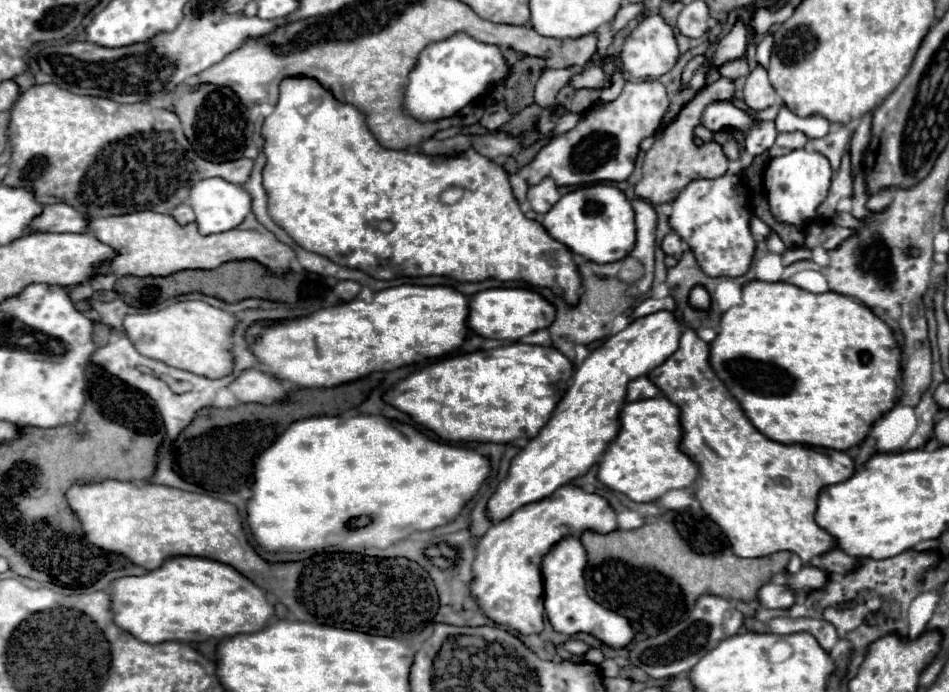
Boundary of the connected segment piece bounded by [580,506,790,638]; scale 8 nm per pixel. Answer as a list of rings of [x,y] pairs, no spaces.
[[[692,506],[686,510],[668,510],[658,516],[656,522],[646,524],[638,530],[616,530],[604,536],[596,532],[584,532],[580,536],[580,542],[588,552],[588,566],[584,574],[588,596],[604,608],[628,618],[634,632],[642,632],[648,638],[658,636],[660,632],[666,632],[668,628],[678,624],[704,594],[718,594],[728,600],[756,602],[758,590],[774,574],[786,572],[786,566],[790,562],[788,552],[776,552],[772,556],[756,560],[740,560],[738,556],[734,556],[724,532],[700,506]]]

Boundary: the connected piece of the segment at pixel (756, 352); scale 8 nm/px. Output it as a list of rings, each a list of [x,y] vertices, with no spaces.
[[[754,280],[742,288],[742,302],[738,306],[732,306],[724,312],[720,322],[720,334],[710,344],[710,364],[720,376],[720,380],[728,386],[734,398],[738,398],[740,406],[744,408],[750,422],[770,440],[776,440],[780,444],[808,444],[818,448],[834,448],[834,450],[850,450],[860,446],[874,426],[876,420],[880,420],[886,412],[890,412],[896,406],[898,400],[898,378],[902,370],[902,346],[896,338],[896,332],[878,318],[868,306],[858,304],[856,300],[838,294],[838,292],[826,292],[826,294],[814,294],[806,292],[794,284],[788,282],[762,282]]]

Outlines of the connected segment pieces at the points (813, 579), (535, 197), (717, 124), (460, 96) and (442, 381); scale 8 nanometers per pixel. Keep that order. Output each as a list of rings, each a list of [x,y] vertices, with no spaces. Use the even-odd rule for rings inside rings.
[[[802,566],[802,570],[796,576],[788,576],[788,586],[796,592],[802,592],[804,588],[812,588],[812,590],[824,588],[826,582],[828,582],[828,574],[818,566]]]
[[[542,180],[540,184],[528,188],[528,202],[538,214],[546,214],[556,204],[556,200],[560,200],[560,194],[554,180]]]
[[[720,102],[720,104],[710,104],[704,110],[702,116],[704,124],[712,132],[722,132],[722,130],[742,130],[748,132],[758,124],[756,118],[752,118],[746,110],[734,106],[732,102]]]
[[[454,34],[448,40],[430,44],[418,58],[416,68],[408,76],[404,106],[418,120],[438,120],[456,114],[468,102],[486,94],[490,84],[506,78],[508,66],[498,46],[476,42],[466,34]]]
[[[516,342],[492,350],[478,350],[472,354],[438,360],[402,380],[384,394],[384,400],[402,412],[410,414],[418,424],[436,432],[448,442],[514,442],[532,440],[548,424],[564,388],[570,386],[574,366],[568,356],[552,346],[534,346]]]

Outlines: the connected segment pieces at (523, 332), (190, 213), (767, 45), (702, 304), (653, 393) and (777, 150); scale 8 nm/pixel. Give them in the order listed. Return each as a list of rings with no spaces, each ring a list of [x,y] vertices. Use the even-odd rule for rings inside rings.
[[[490,288],[470,298],[468,326],[484,338],[520,340],[532,332],[548,328],[556,318],[556,308],[530,288]]]
[[[180,204],[180,206],[176,206],[170,214],[176,218],[178,224],[188,224],[188,222],[192,222],[192,220],[196,218],[194,210],[192,210],[188,204]]]
[[[766,34],[760,44],[758,44],[758,50],[756,50],[756,60],[762,68],[766,68],[770,63],[770,52],[773,50],[774,38],[772,34]]]
[[[696,284],[696,286],[690,290],[688,304],[690,304],[694,310],[710,312],[710,308],[712,308],[712,298],[710,298],[710,292],[706,290],[706,286],[702,286],[702,284]]]
[[[642,376],[628,386],[628,402],[642,398],[656,398],[656,396],[660,396],[660,388],[648,376]]]
[[[780,132],[776,136],[774,146],[770,148],[770,156],[784,156],[792,150],[804,148],[806,142],[808,142],[808,138],[802,132]]]

